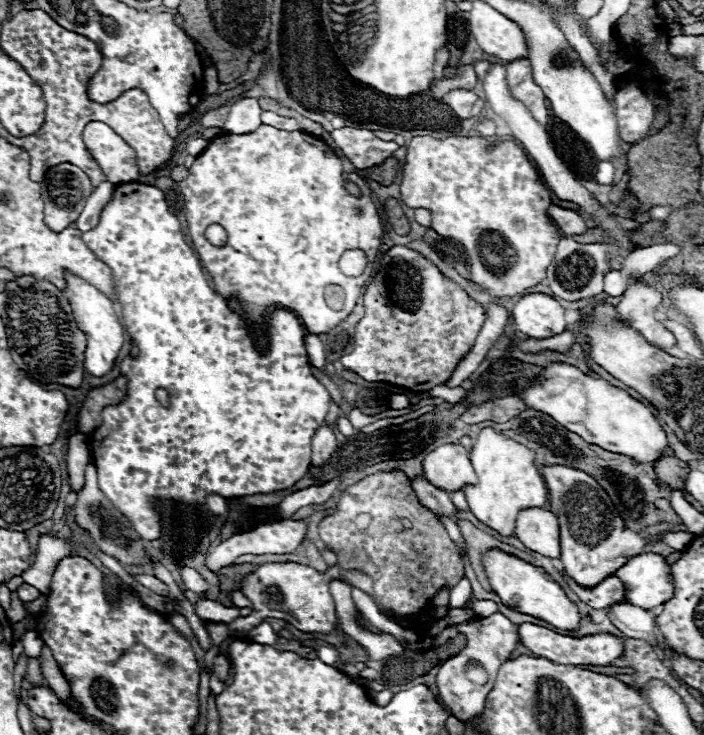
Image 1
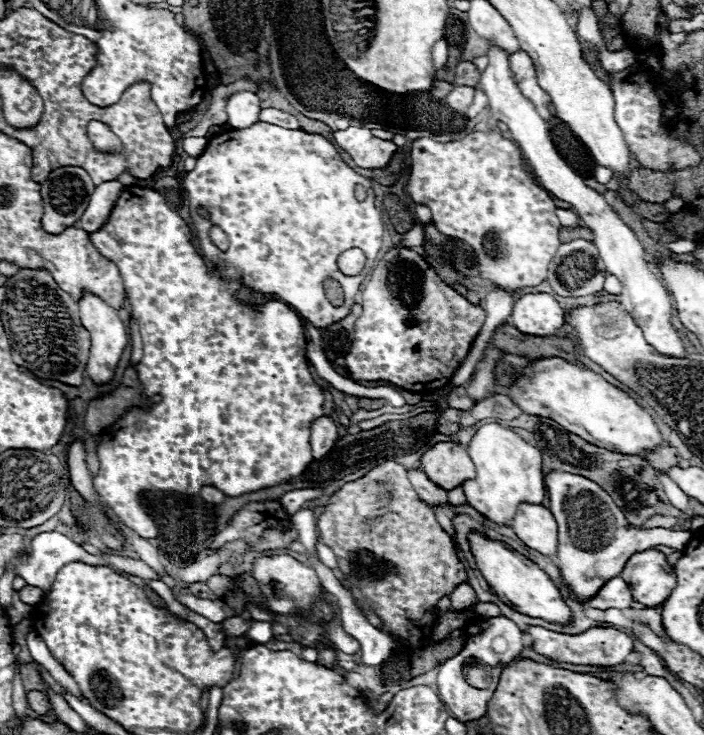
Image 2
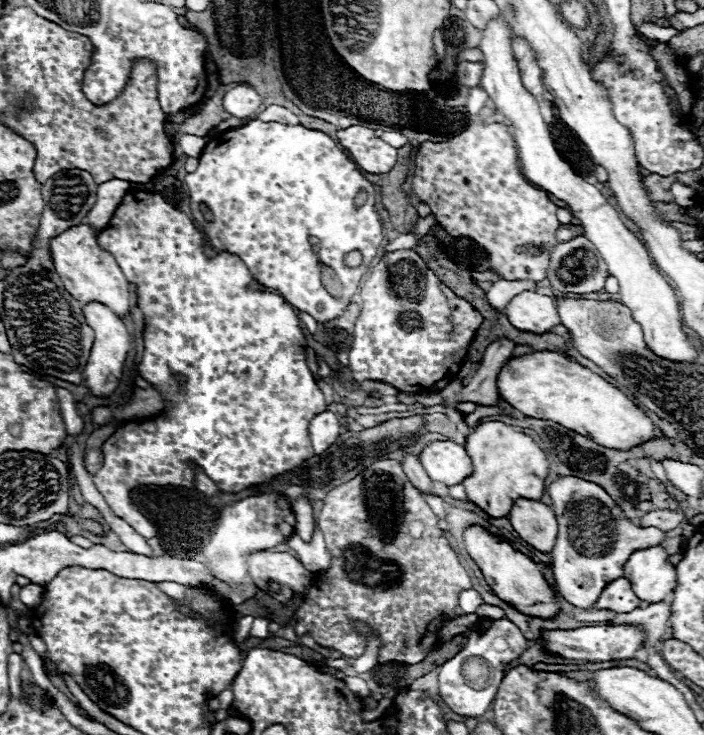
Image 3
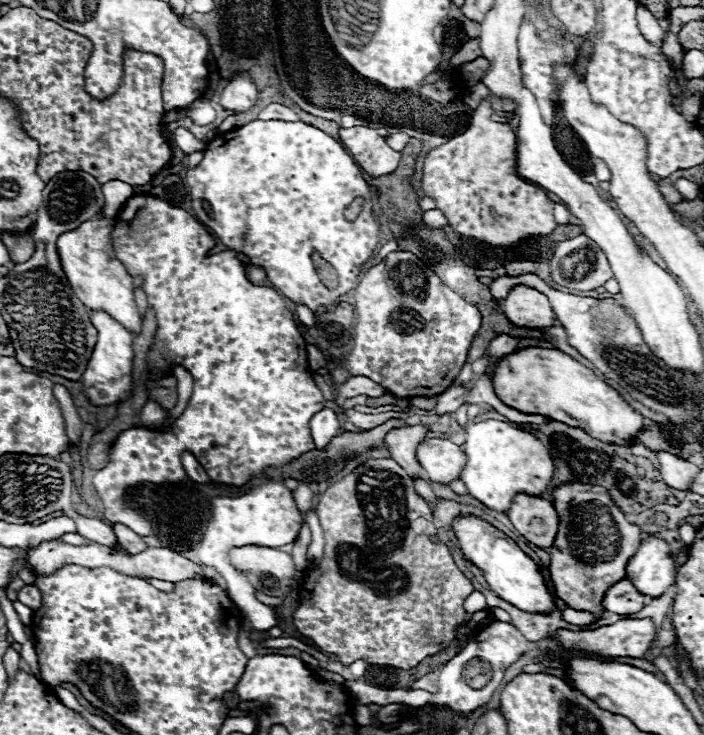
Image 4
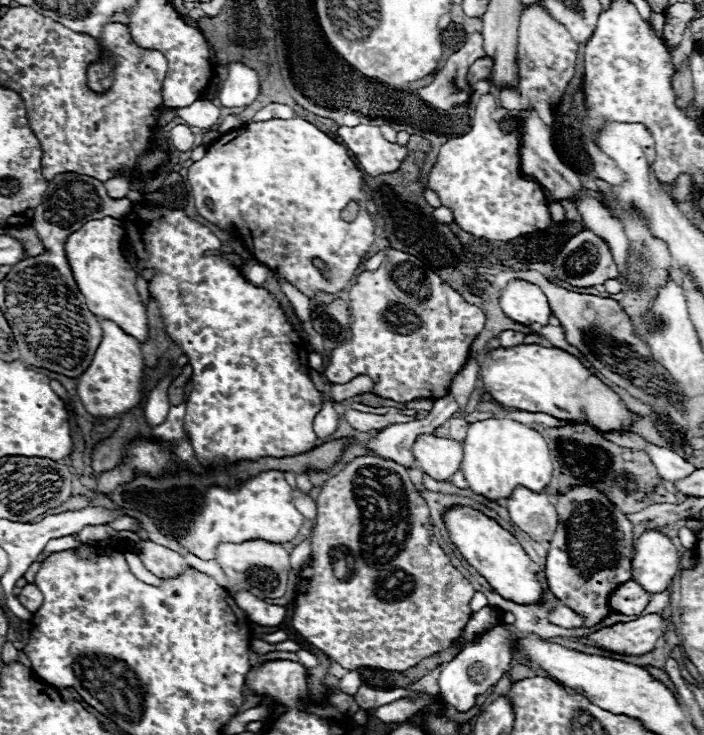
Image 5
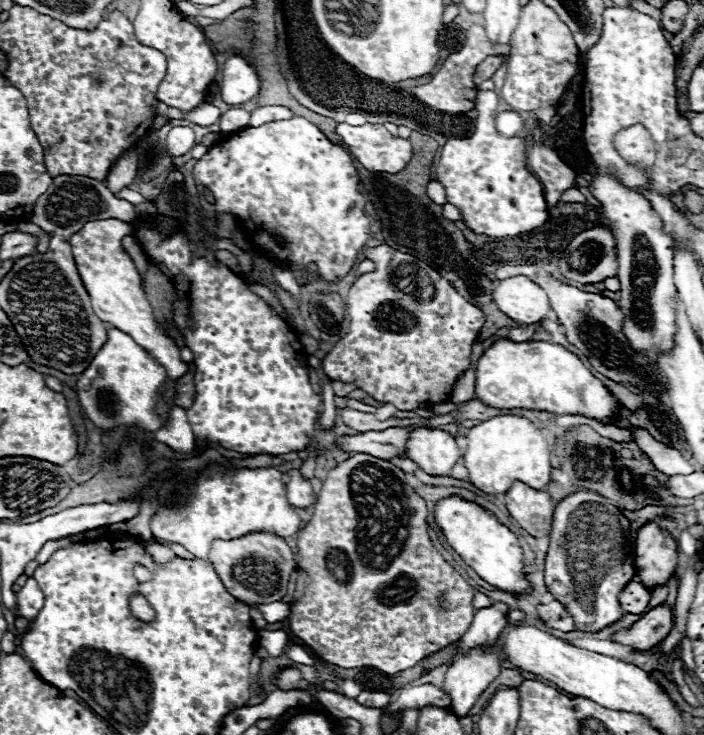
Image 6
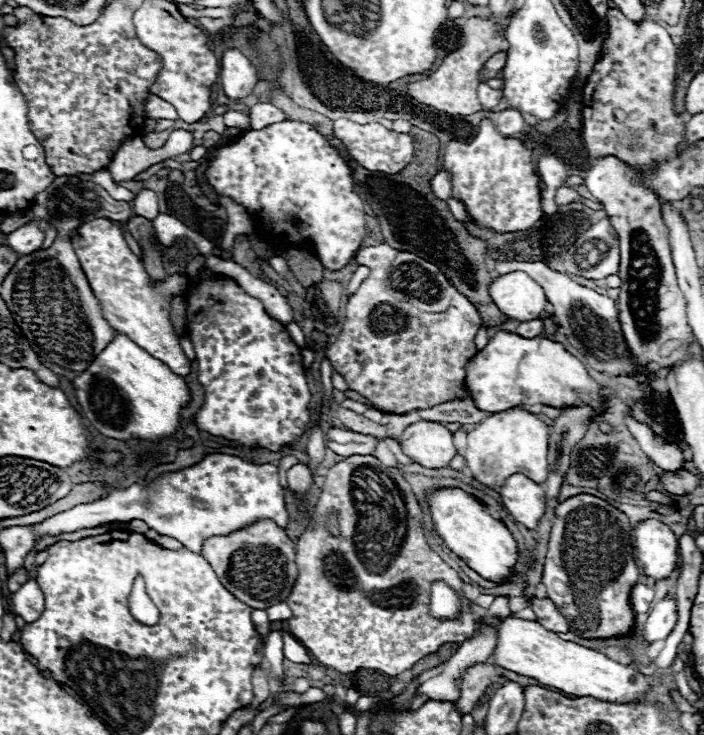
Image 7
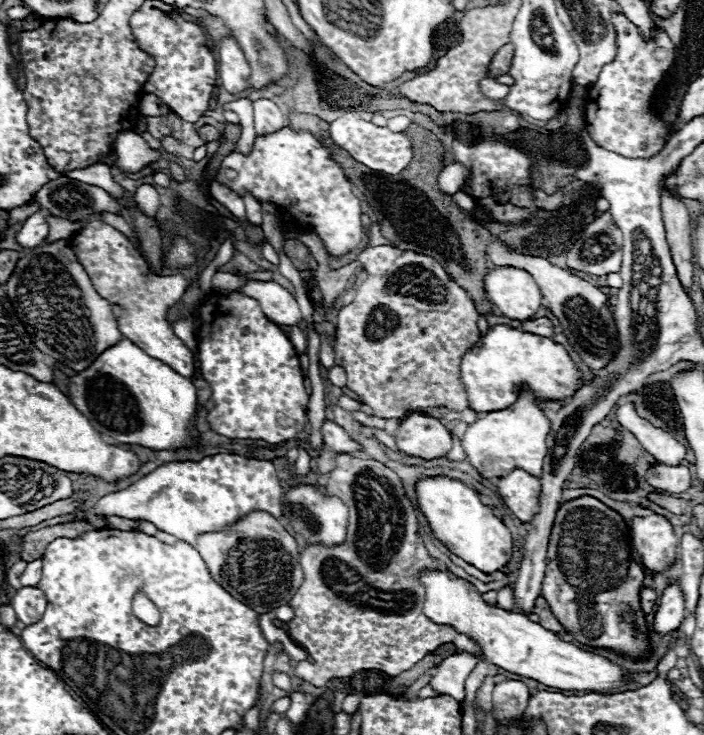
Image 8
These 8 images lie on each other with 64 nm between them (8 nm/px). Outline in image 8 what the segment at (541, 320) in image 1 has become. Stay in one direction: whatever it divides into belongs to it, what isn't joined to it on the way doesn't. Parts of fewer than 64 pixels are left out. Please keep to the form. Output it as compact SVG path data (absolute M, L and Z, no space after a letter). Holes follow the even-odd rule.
M496 266L484 276L484 294L512 320L528 320L542 306L542 292L534 278L514 266Z

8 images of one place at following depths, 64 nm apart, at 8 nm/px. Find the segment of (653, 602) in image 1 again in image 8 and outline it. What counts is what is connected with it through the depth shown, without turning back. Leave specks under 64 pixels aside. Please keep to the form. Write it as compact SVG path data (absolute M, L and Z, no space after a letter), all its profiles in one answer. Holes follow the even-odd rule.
M650 514L632 520L632 544L640 562L652 572L662 572L676 562L678 542L680 540L666 516Z

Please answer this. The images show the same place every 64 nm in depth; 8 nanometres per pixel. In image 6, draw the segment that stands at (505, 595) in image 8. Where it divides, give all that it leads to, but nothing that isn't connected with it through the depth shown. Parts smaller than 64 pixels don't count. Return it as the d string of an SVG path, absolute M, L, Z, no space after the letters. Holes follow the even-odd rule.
M494 602L490 608L478 610L470 630L460 640L458 654L464 654L472 648L492 646L500 638L504 626L508 624L508 612L510 610L504 602ZM422 684L416 688L402 688L396 702L392 702L388 708L394 710L408 710L408 708L424 708L428 704L434 706L450 706L452 698L442 686L434 684Z

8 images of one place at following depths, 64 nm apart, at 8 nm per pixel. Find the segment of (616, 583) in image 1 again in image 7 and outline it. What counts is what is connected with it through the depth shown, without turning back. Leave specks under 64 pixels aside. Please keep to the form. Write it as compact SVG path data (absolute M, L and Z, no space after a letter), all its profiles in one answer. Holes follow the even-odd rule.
M636 584L632 590L632 606L638 614L650 612L652 608L652 600L654 600L654 590L644 586L644 584Z

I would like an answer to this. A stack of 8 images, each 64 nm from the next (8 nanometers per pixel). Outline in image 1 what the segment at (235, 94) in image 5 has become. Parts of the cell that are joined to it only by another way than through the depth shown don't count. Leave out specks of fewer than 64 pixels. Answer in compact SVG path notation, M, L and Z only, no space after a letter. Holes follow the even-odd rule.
M238 96L228 110L228 120L224 124L224 130L228 134L246 134L254 132L262 122L260 122L262 108L256 98L248 96Z

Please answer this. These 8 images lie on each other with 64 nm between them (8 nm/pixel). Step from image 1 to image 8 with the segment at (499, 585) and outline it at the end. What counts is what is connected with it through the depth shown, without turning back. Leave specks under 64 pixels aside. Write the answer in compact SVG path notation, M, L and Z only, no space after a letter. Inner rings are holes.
M446 476L420 478L414 490L418 510L426 516L434 536L446 548L450 548L452 554L460 556L486 574L492 574L508 564L512 556L512 536L492 508L480 502L480 494L476 490Z

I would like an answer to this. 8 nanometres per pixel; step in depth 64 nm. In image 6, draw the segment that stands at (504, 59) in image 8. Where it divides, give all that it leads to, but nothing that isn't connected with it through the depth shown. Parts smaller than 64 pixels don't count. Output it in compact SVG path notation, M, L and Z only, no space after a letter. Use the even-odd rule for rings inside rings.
M488 56L478 68L476 68L476 74L474 74L474 80L476 82L484 82L488 78L492 78L492 74L504 64L504 56Z

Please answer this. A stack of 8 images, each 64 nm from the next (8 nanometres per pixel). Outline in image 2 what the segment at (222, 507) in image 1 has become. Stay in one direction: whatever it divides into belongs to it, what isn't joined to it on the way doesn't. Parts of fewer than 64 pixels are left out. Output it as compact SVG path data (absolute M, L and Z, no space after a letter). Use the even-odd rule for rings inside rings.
M202 486L200 488L200 496L206 500L206 502L214 502L214 504L220 504L224 500L224 494L220 490L216 490L214 486Z

